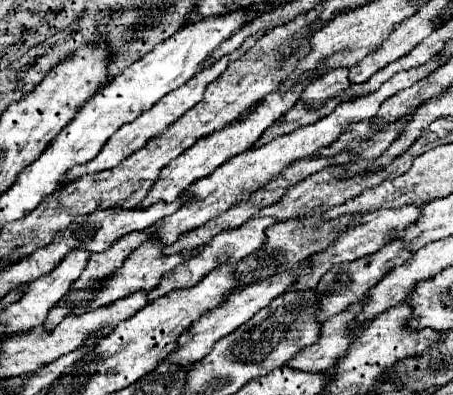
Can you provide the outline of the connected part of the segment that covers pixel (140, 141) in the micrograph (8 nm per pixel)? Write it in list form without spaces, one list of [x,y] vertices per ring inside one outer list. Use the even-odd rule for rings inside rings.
[[[261,31],[261,33],[255,33],[255,35],[247,37],[247,39],[243,41],[243,45],[241,45],[237,51],[233,51],[233,53],[221,57],[221,59],[215,61],[213,65],[203,67],[193,79],[189,79],[189,83],[185,83],[185,87],[177,87],[177,91],[171,91],[169,95],[165,95],[163,99],[159,99],[149,111],[145,111],[145,115],[141,115],[141,119],[135,119],[133,123],[125,123],[125,127],[119,127],[119,131],[113,133],[113,137],[109,139],[109,143],[105,143],[105,151],[101,151],[101,155],[97,155],[97,159],[93,159],[93,163],[85,163],[85,167],[75,167],[73,171],[69,171],[69,175],[65,175],[65,179],[63,179],[63,183],[67,183],[69,179],[79,179],[79,177],[83,177],[83,175],[89,175],[89,173],[97,173],[97,171],[115,167],[119,161],[123,161],[125,157],[129,157],[133,151],[141,149],[149,139],[153,139],[153,135],[161,135],[161,131],[165,131],[165,127],[167,127],[169,123],[173,123],[173,121],[179,119],[185,111],[189,111],[193,105],[199,103],[199,99],[201,99],[203,93],[205,93],[205,87],[207,87],[213,79],[217,79],[217,77],[227,69],[229,63],[233,63],[235,59],[239,59],[239,57],[241,57],[247,49],[251,49],[251,47],[255,45],[255,41],[261,39],[263,35],[265,35],[265,33]]]

